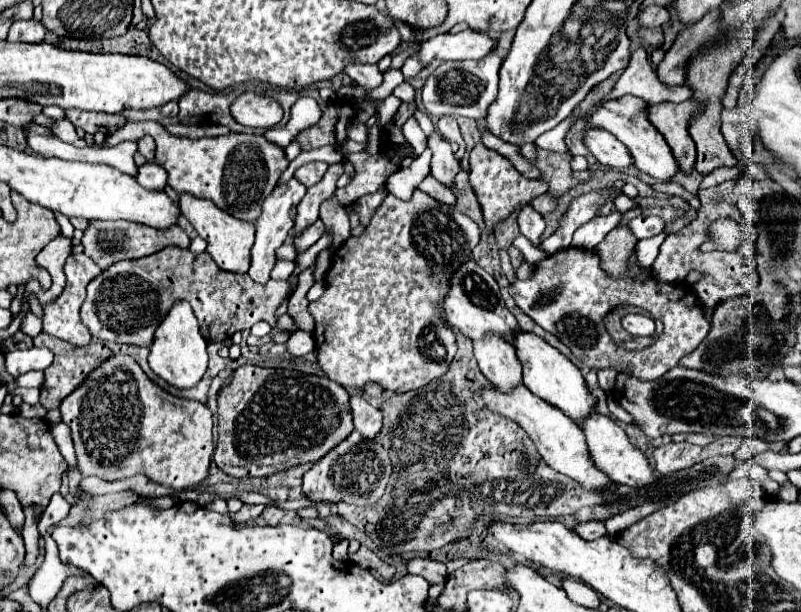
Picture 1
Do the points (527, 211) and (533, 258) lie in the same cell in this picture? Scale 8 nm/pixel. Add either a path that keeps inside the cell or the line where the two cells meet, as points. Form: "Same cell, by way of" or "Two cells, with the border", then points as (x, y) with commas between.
Two cells, with the border (520, 234), (524, 235), (531, 242), (531, 245), (533, 245), (533, 247), (543, 249)

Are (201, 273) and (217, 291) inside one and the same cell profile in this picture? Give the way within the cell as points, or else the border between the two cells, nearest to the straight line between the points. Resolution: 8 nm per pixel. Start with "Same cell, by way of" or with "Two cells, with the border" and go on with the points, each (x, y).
Same cell, by way of (211, 281)

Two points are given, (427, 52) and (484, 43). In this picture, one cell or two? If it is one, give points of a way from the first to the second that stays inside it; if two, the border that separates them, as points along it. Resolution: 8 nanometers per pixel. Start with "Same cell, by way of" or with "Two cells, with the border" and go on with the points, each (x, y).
Same cell, by way of (428, 51), (467, 52)

